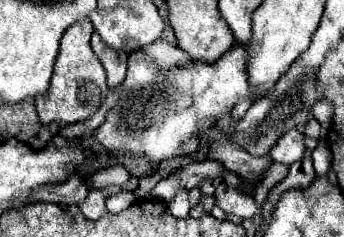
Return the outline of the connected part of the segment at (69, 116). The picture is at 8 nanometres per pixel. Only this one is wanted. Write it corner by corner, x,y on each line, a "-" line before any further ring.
84,19
84,21
68,27
68,31
62,35
60,53
54,63
50,89
46,95
36,97
36,111
38,111
40,123
70,125
70,123
86,121
100,109
102,101
106,99
110,89
106,85
106,71
90,47
92,29
94,27
92,27
90,19

